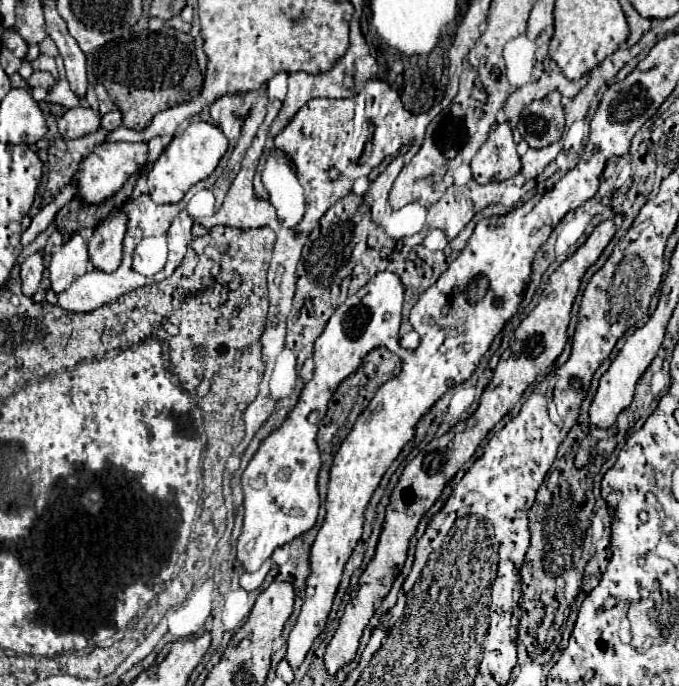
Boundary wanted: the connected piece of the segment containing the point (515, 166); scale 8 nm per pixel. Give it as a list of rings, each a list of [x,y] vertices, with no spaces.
[[[507,123],[493,127],[487,143],[473,157],[471,171],[479,185],[511,179],[521,171],[521,157],[517,155],[517,145]]]

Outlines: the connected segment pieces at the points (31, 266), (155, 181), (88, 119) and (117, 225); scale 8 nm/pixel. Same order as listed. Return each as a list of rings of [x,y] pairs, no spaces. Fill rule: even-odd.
[[[35,253],[31,257],[27,257],[27,261],[23,263],[23,279],[21,279],[21,287],[25,297],[33,297],[39,291],[39,283],[43,279],[43,263],[41,263],[41,253]]]
[[[191,121],[187,129],[175,133],[173,141],[165,147],[161,157],[147,173],[151,199],[155,203],[179,203],[195,183],[207,179],[215,171],[225,151],[227,151],[227,137],[221,133],[217,125],[205,121]]]
[[[79,105],[69,109],[59,119],[59,131],[65,139],[77,139],[89,133],[95,133],[101,127],[101,113],[89,105]]]
[[[113,211],[89,237],[89,259],[95,269],[115,271],[123,259],[123,237],[127,229],[125,211]]]

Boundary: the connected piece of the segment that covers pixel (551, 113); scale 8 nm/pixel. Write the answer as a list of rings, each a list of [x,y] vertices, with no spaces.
[[[553,91],[541,101],[529,103],[519,119],[519,133],[533,149],[543,149],[557,143],[563,137],[565,113],[561,105],[561,93]]]

